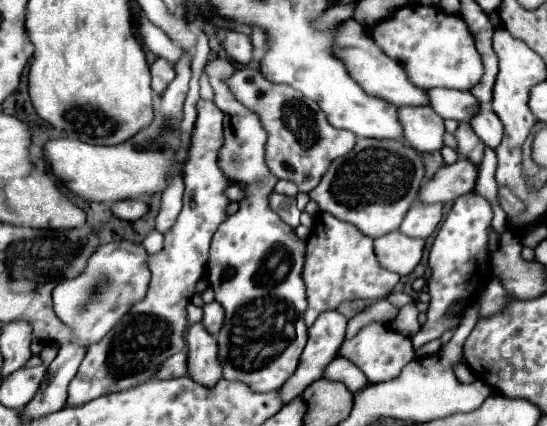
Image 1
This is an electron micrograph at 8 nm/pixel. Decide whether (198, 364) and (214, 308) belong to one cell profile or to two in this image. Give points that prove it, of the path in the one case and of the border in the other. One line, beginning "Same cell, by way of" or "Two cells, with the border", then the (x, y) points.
Two cells, with the border (201, 321), (205, 325), (205, 328), (210, 332), (210, 335), (216, 337)

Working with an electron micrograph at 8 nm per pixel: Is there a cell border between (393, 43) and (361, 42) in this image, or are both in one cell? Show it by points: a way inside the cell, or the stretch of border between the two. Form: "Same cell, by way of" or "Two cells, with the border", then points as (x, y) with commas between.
Two cells, with the border (371, 32), (370, 35), (380, 45), (383, 52), (387, 56), (393, 57), (393, 60), (400, 61), (408, 72), (413, 84), (424, 89)

